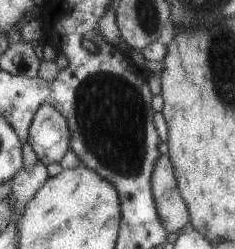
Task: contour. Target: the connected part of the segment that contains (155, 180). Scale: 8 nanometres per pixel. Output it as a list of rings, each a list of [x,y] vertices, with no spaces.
[[[161,154],[152,173],[152,193],[157,213],[167,233],[190,227],[190,213],[178,188],[174,165],[168,154]]]

